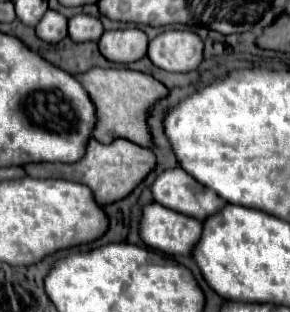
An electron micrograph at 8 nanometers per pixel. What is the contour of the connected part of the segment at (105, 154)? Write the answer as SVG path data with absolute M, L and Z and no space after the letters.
M92 139L88 143L86 155L78 163L72 163L72 165L64 165L64 163L30 163L30 165L24 165L26 173L30 177L36 177L36 179L56 177L56 179L68 179L74 183L88 185L94 191L96 201L102 205L110 205L110 203L116 203L124 197L128 197L136 189L136 185L140 185L154 167L156 167L156 157L150 149L140 147L136 143L130 143L130 141L124 141L124 139L116 139L112 145L102 145L96 139Z

